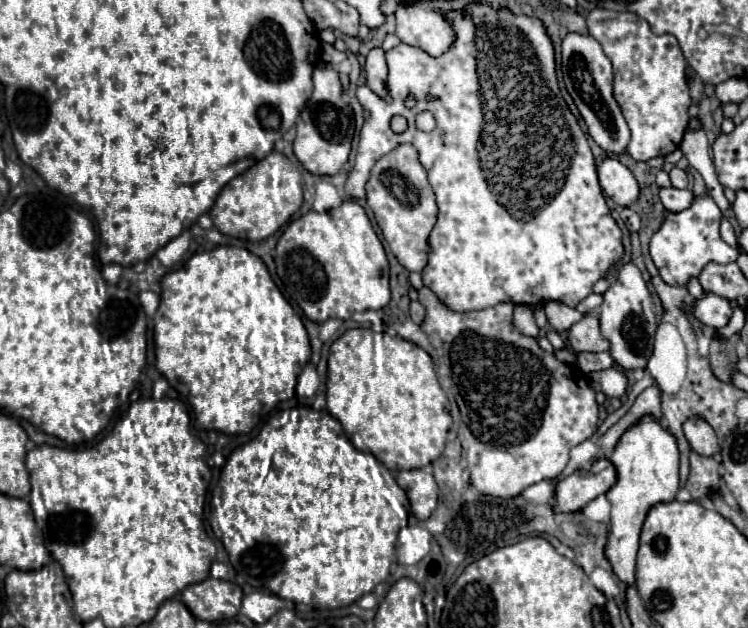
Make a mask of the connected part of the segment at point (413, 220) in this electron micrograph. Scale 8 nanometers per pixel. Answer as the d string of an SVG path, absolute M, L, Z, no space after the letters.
M401 144L375 162L367 182L367 204L373 208L383 238L397 260L409 272L421 272L429 262L431 248L427 240L437 224L437 202L427 180L427 170L421 166L417 150L411 144Z

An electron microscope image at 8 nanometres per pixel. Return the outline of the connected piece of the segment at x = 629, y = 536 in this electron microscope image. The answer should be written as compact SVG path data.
M647 416L621 436L617 448L613 450L611 462L617 470L617 482L605 494L611 502L611 528L607 536L605 558L609 560L615 576L623 584L633 586L643 520L653 504L675 500L679 488L679 450L675 438L663 430L657 420Z

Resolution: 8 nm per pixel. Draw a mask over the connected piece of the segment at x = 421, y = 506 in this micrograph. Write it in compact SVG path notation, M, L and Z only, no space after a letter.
M415 468L415 470L399 470L397 472L399 486L407 492L411 502L411 512L425 520L437 506L437 484L431 472Z

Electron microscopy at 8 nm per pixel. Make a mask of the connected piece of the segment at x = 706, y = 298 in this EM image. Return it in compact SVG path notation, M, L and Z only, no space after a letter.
M705 292L701 298L697 298L693 304L691 304L691 314L711 326L711 328L723 328L727 322L729 322L729 316L731 316L731 304L729 300L713 294L713 292Z

